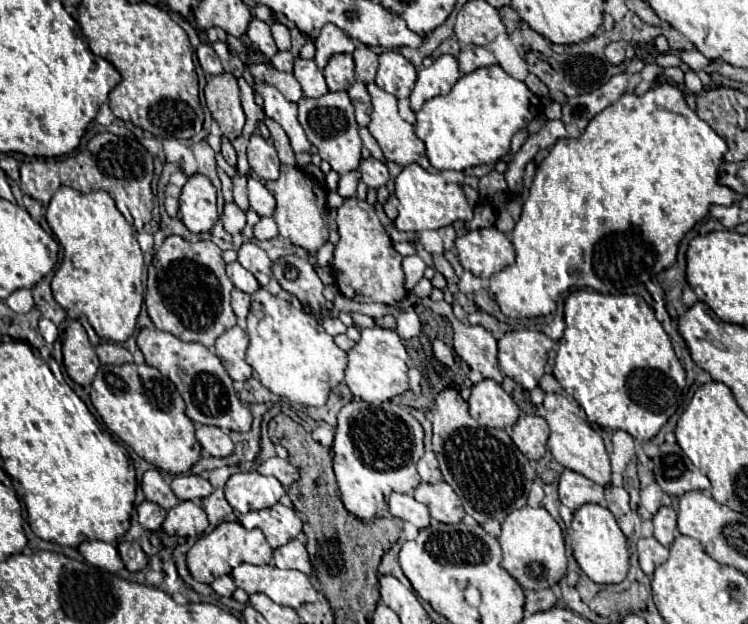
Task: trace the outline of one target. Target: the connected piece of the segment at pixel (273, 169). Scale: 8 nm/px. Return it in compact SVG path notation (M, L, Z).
M251 135L249 145L247 145L247 157L251 171L263 179L271 181L279 177L279 157L275 153L275 147L269 145L261 135Z

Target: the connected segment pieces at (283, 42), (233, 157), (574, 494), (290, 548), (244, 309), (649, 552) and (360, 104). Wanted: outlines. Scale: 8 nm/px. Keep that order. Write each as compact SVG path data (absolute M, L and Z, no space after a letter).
M281 23L277 25L271 25L271 31L273 31L273 39L279 47L279 51L289 51L291 49L291 39L289 39L289 29Z
M223 137L223 145L221 145L221 155L223 155L223 159L225 159L231 167L237 165L237 153L235 153L233 145L231 145L225 137Z
M565 469L559 479L559 501L573 511L585 503L603 503L603 491L601 485L571 469Z
M291 539L289 543L277 547L273 551L273 563L279 569L297 569L305 575L311 573L311 561L305 551L305 545L299 539Z
M233 289L231 291L231 307L237 315L237 325L245 329L245 317L247 317L249 307L251 307L251 297L239 289Z
M639 539L637 541L637 553L639 553L639 563L641 569L651 575L657 565L663 565L669 559L669 549L663 547L657 539Z
M357 81L347 93L351 97L351 103L355 105L355 117L357 117L359 127L367 127L369 115L371 115L371 97L369 97L369 91L367 91L365 83Z

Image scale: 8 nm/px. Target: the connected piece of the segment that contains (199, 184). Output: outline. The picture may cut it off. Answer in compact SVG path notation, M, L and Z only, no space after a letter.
M195 173L183 185L179 197L179 219L193 233L207 233L219 219L219 211L217 217L215 211L217 211L217 191L213 183L205 175Z

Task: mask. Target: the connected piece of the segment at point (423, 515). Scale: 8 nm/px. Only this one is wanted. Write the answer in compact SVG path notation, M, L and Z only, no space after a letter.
M391 493L387 505L389 505L389 513L393 517L409 521L419 529L429 527L429 519L431 519L429 509L423 503L415 501L413 495L409 495L409 493Z

